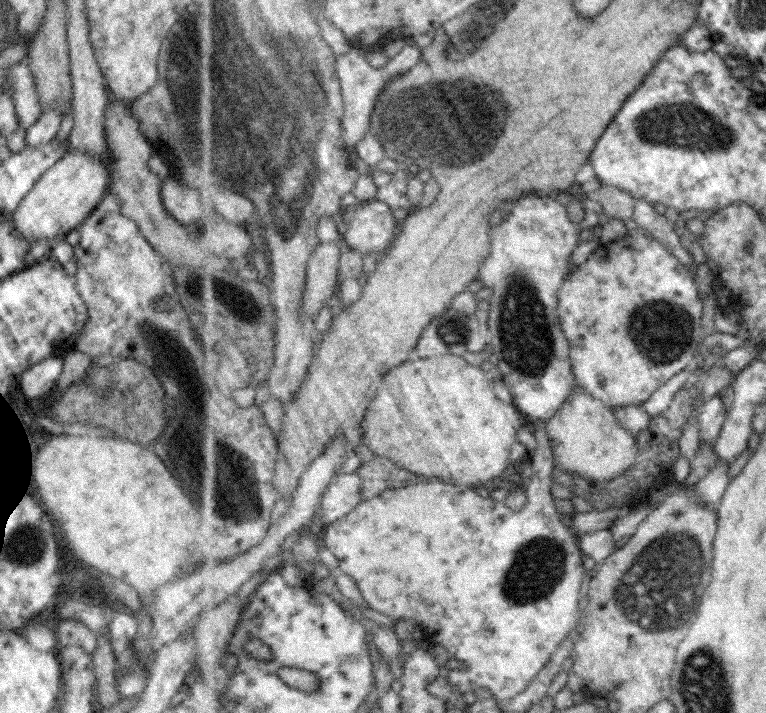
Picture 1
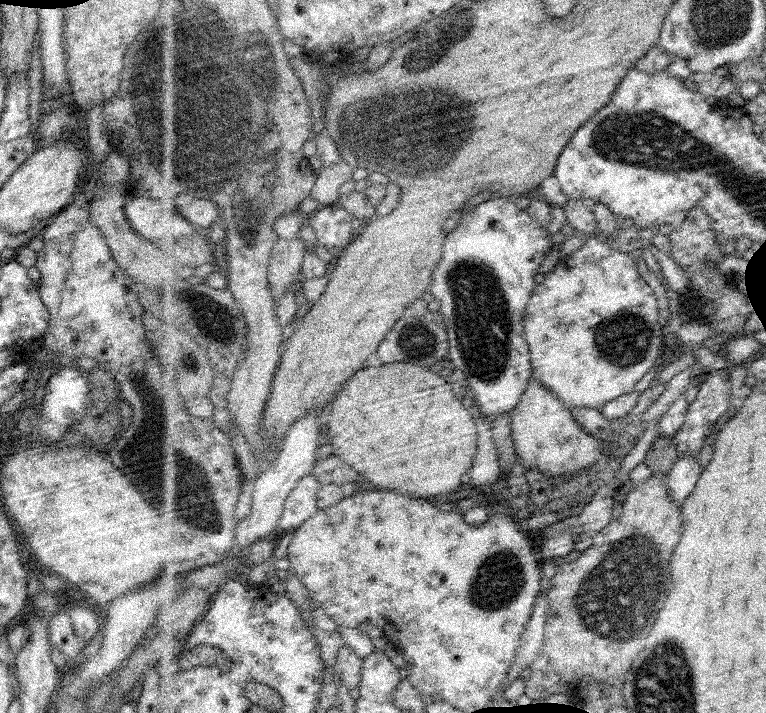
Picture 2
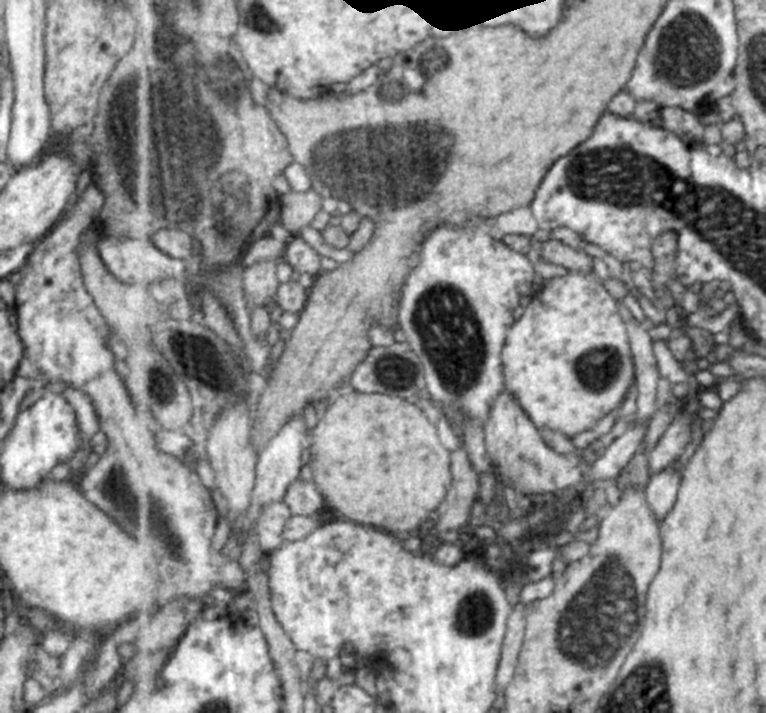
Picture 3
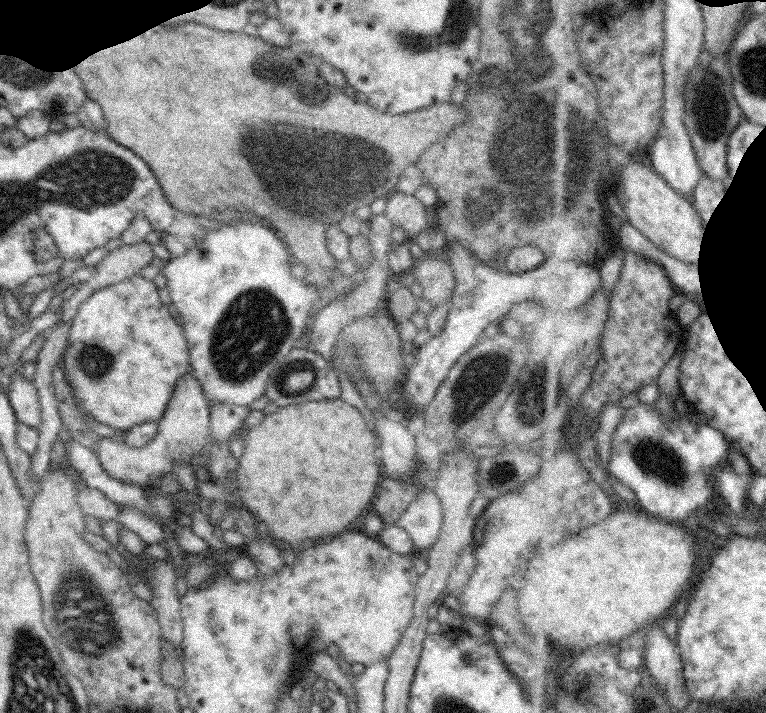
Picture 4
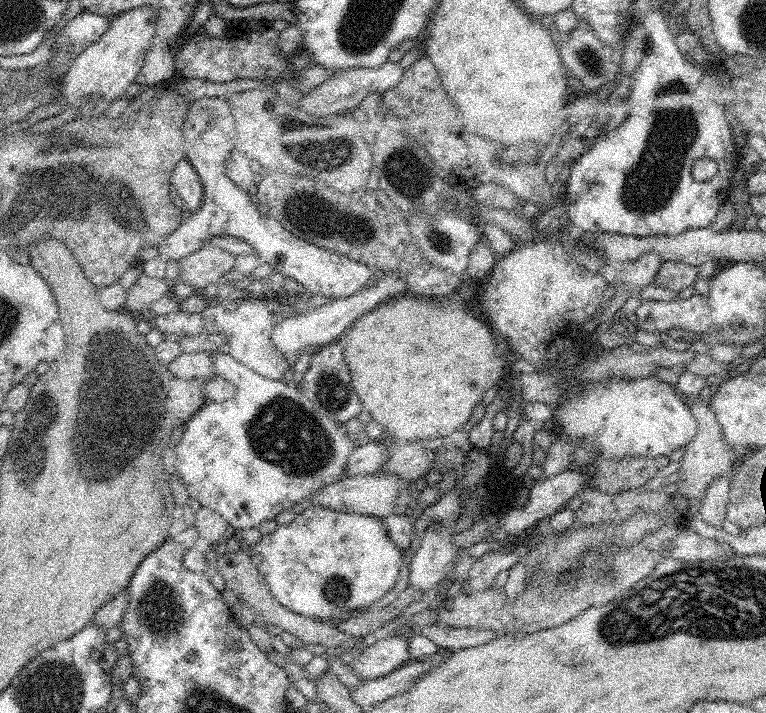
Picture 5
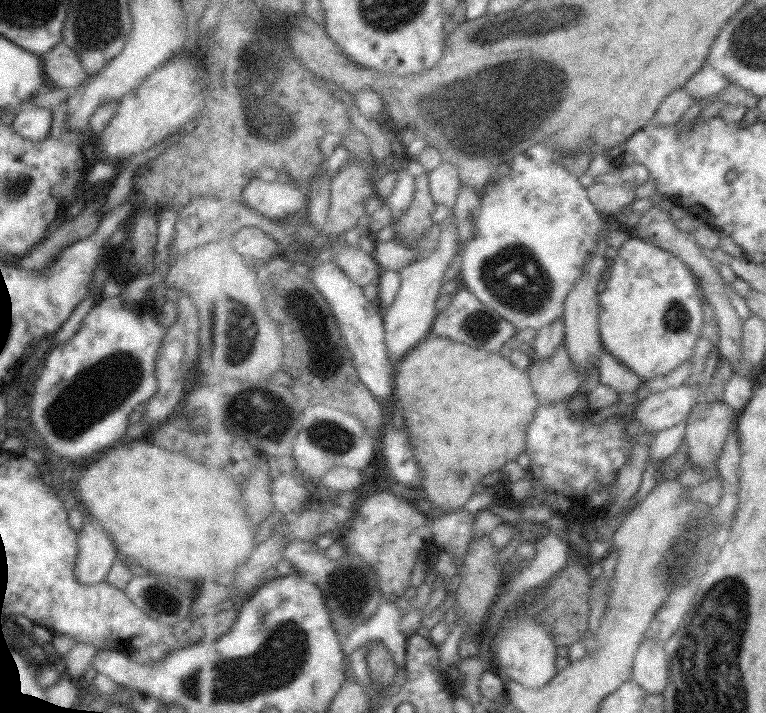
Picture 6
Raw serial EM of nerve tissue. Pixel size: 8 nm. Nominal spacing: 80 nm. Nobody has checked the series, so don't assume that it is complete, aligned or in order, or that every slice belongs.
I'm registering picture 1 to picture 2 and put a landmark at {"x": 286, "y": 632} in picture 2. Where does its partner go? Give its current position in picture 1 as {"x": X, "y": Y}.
{"x": 328, "y": 624}

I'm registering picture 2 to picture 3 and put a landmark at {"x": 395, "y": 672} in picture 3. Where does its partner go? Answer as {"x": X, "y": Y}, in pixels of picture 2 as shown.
{"x": 421, "y": 639}

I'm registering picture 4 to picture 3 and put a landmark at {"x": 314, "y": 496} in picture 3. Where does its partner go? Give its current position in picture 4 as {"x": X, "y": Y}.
{"x": 375, "y": 507}

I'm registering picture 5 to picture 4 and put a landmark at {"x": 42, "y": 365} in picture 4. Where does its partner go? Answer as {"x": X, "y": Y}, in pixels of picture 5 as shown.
{"x": 352, "y": 642}

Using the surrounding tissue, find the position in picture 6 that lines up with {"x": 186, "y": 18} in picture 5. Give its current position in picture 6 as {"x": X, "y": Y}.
{"x": 97, "y": 200}

